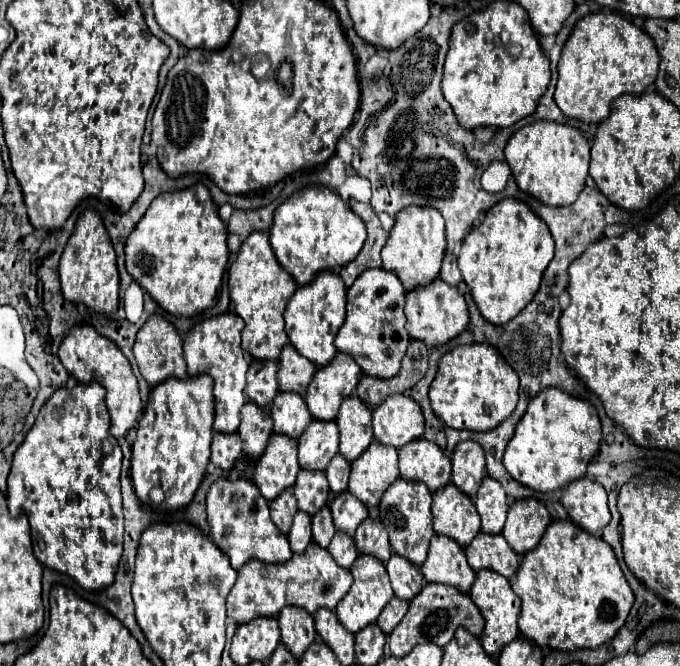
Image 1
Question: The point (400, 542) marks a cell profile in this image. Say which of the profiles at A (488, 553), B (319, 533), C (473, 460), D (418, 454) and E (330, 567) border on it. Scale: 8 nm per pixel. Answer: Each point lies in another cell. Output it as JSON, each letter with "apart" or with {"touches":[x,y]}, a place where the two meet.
{"A":"apart","B":"apart","C":"apart","D":{"touches":[417,481]},"E":"apart"}

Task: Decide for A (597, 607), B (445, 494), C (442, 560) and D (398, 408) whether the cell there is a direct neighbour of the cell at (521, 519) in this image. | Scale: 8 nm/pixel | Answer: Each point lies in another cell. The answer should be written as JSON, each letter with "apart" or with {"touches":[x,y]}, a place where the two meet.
{"A":{"touches":[539,540]},"B":"apart","C":"apart","D":"apart"}

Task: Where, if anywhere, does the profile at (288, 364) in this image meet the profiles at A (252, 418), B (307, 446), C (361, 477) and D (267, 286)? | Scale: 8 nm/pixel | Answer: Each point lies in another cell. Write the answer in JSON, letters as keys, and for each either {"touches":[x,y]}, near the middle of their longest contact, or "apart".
{"A":"apart","B":"apart","C":"apart","D":{"touches":[281,351]}}

